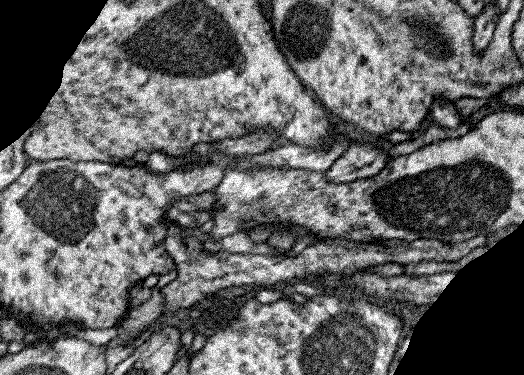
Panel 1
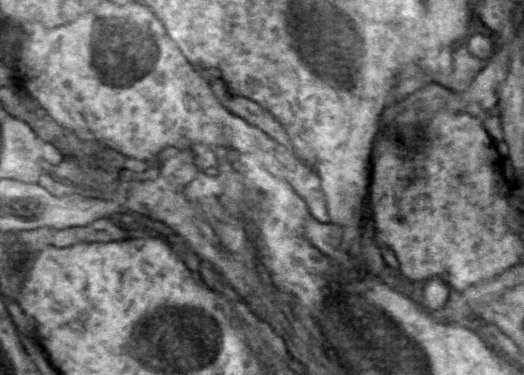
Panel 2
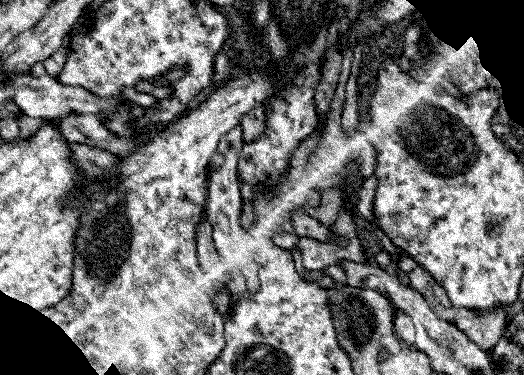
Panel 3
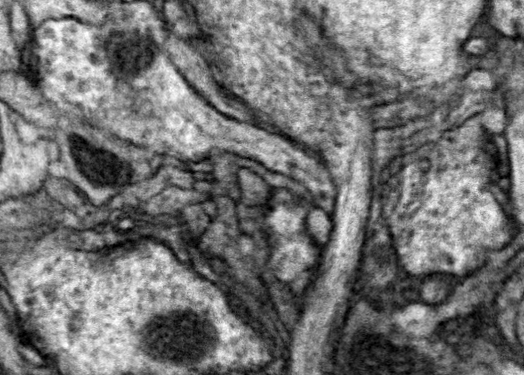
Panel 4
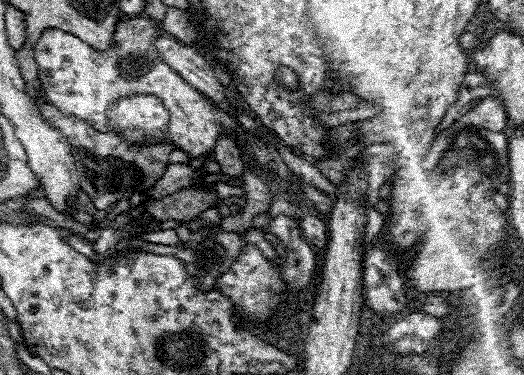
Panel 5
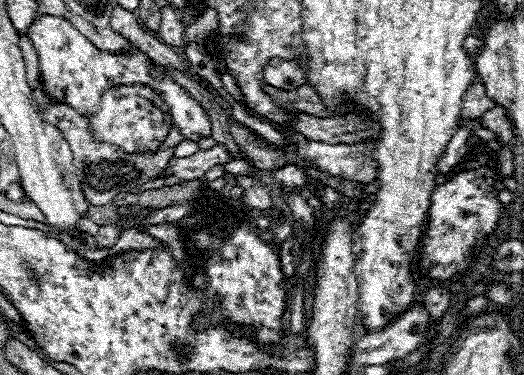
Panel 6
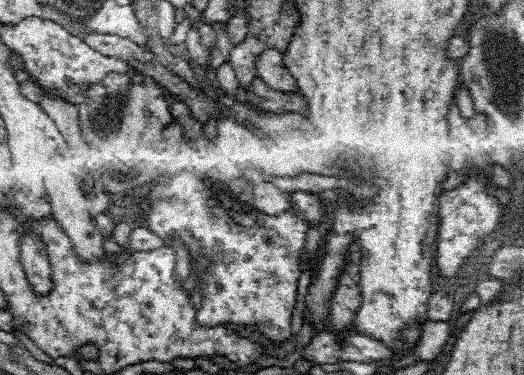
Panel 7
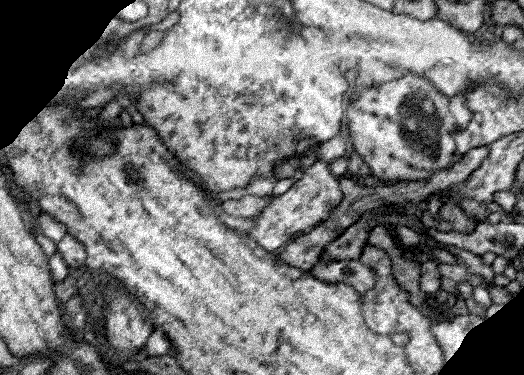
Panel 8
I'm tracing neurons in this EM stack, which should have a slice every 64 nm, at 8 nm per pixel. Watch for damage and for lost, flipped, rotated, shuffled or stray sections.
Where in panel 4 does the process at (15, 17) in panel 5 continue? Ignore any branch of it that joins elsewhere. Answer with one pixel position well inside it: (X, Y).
(22, 29)

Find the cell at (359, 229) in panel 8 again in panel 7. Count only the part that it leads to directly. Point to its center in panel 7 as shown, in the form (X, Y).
(274, 103)

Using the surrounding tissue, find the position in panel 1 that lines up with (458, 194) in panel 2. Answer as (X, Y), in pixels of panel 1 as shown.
(378, 31)

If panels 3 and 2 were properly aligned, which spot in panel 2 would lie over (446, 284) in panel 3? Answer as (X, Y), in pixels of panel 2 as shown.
(67, 251)

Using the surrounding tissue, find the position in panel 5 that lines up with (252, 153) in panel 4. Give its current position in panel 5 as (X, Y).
(254, 156)

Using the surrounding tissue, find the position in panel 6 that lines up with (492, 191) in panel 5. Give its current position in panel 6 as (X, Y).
(501, 193)

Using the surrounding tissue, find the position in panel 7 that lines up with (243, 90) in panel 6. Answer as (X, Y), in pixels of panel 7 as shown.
(238, 87)

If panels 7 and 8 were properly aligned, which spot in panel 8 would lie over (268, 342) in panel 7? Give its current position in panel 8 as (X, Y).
(150, 90)

